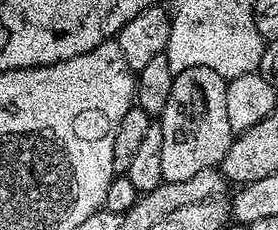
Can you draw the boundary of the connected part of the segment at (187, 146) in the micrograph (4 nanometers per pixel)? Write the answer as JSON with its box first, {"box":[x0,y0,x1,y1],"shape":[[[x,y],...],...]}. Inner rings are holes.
{"box":[160,66,229,180],"shape":[[[193,66],[174,76],[168,104],[160,116],[164,132],[164,179],[188,180],[196,172],[213,170],[225,158],[229,146],[226,142],[228,124],[227,79],[212,72],[212,68]]]}

